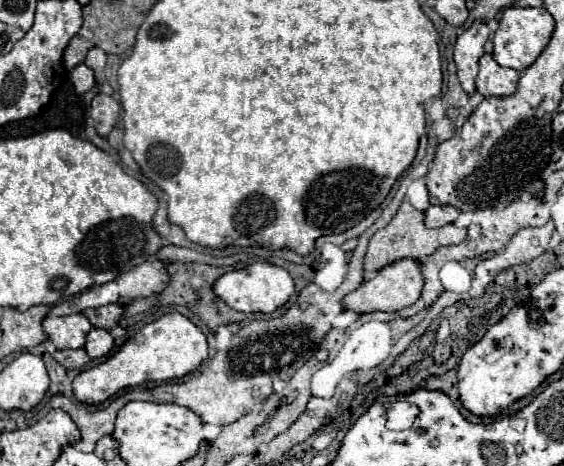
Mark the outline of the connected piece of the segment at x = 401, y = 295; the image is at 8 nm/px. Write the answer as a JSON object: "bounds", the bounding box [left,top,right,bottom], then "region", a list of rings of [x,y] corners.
{"bounds":[343,258,423,314],"region":[[[409,258],[397,260],[397,262],[381,268],[379,274],[373,280],[363,282],[357,290],[347,294],[343,298],[343,308],[351,310],[351,312],[357,312],[357,314],[365,314],[365,312],[373,312],[373,310],[397,312],[397,310],[417,302],[417,298],[421,296],[421,286],[423,286],[423,276],[421,276],[419,262],[409,260]]]}

